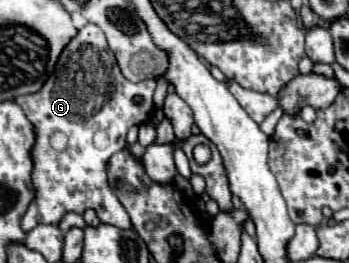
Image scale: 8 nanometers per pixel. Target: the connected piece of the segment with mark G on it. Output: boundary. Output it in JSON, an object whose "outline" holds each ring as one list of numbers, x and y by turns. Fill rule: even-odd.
{"outline":[[86,24,64,46,52,76,44,82,44,88,16,98,36,130,36,146,32,152,32,182,36,188,36,200,22,218,22,228,26,232,30,232,36,224,58,226,64,214,84,214,86,208,94,208,98,218,106,224,132,228,124,206,118,202,108,184,106,162,114,152,120,152,126,146,128,128,144,124,152,116,154,90,156,80,142,80,138,84,124,80,104,32,96,28,96,24],[134,96,142,96,140,106,132,102],[56,132,66,136,66,146,62,150,52,146,50,138]]}

